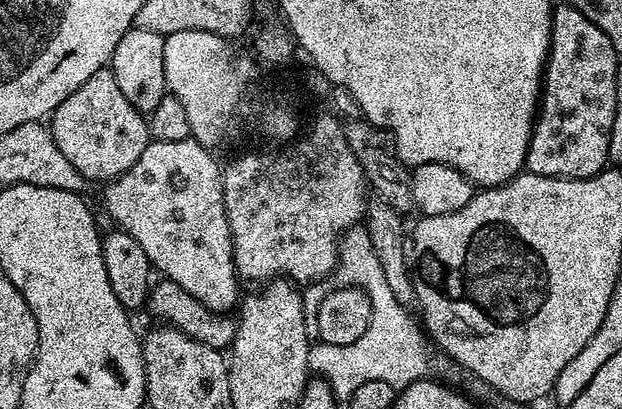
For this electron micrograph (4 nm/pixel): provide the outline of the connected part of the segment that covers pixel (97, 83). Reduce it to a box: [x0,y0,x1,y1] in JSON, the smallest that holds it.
[49,67,151,182]

